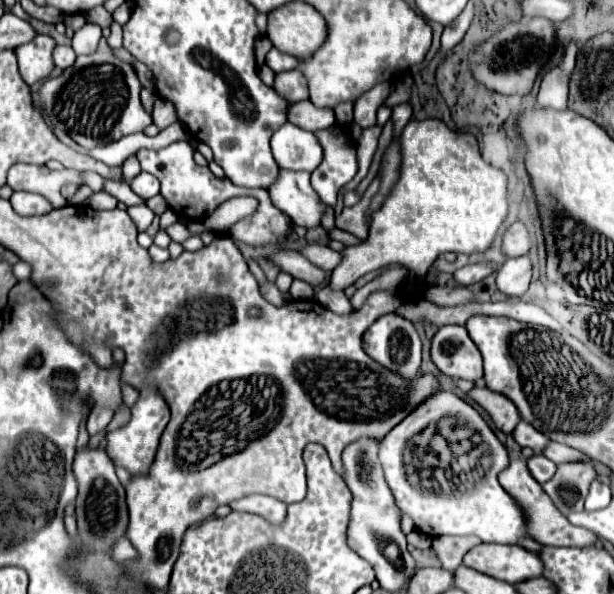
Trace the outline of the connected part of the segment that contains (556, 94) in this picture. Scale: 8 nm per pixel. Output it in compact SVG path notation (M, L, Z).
M574 41L566 43L564 47L564 57L562 63L550 69L540 83L540 91L536 97L538 107L552 107L552 109L566 109L568 101L568 79L574 69L574 59L576 59L578 47Z

